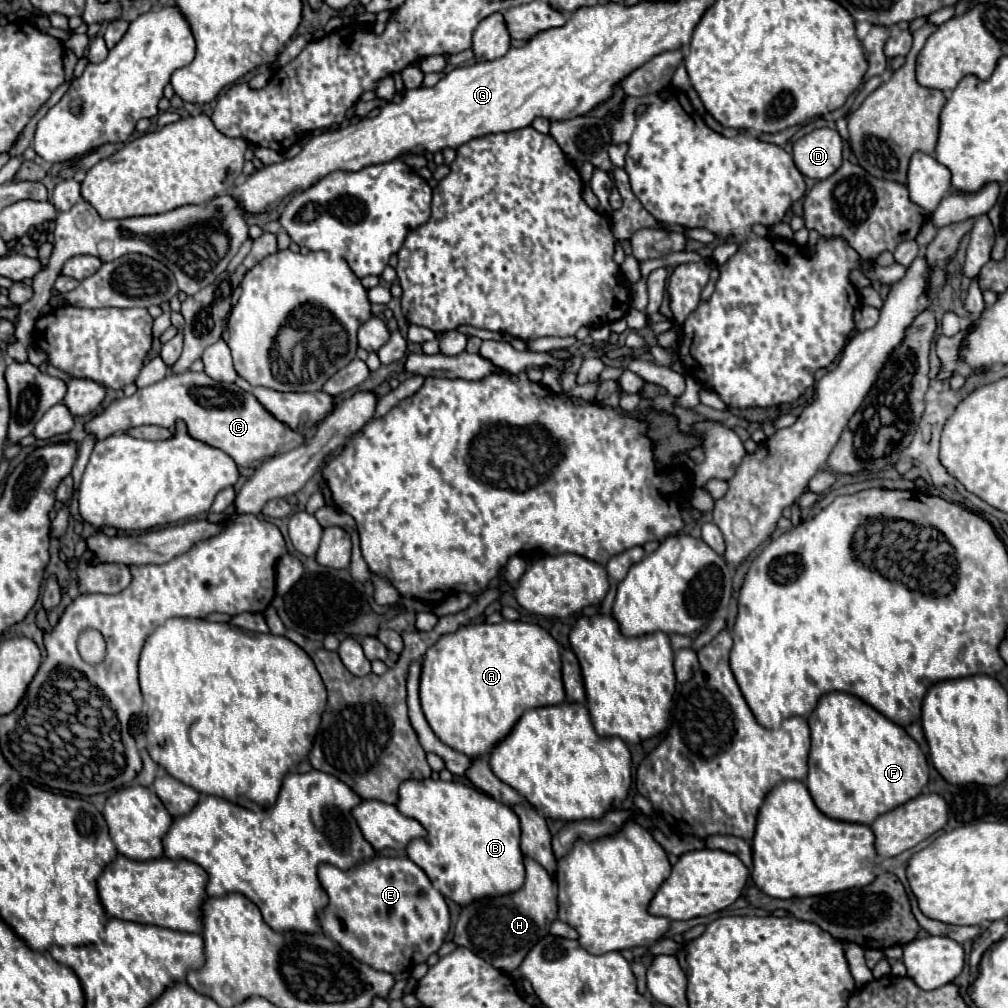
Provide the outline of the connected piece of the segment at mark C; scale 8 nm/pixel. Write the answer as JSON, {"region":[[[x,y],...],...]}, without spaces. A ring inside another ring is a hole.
{"region":[[[191,370],[169,374],[157,384],[139,388],[133,396],[113,400],[103,412],[85,422],[85,432],[97,436],[97,440],[105,440],[111,434],[127,432],[137,426],[163,426],[173,430],[177,420],[185,422],[191,438],[223,450],[239,468],[257,468],[263,460],[303,444],[303,434],[275,420],[253,394],[243,392],[235,384],[219,384],[205,372]]]}

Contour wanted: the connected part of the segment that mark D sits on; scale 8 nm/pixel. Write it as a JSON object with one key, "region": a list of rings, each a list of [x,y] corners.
{"region":[[[813,130],[793,144],[793,160],[803,176],[813,180],[829,178],[841,166],[843,140],[837,130]]]}

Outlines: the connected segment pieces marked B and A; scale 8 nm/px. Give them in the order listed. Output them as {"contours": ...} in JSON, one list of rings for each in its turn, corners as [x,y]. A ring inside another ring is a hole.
{"contours":[[[[405,780],[399,786],[397,810],[417,820],[427,834],[407,846],[407,856],[429,876],[433,886],[457,904],[483,896],[509,894],[523,886],[525,868],[519,850],[519,818],[503,802],[479,792],[465,782]]],[[[503,620],[499,624],[469,624],[453,634],[443,634],[423,656],[419,698],[431,730],[449,748],[465,756],[487,756],[503,740],[527,708],[561,704],[565,690],[561,682],[559,644],[547,630],[527,622]]]]}

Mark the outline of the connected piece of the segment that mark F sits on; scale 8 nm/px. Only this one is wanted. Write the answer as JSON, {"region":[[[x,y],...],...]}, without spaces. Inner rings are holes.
{"region":[[[829,692],[819,698],[819,704],[813,714],[809,714],[807,722],[811,728],[807,788],[815,806],[829,818],[869,826],[877,816],[919,796],[925,788],[929,780],[929,766],[919,744],[899,724],[889,722],[861,698],[845,692]]]}

